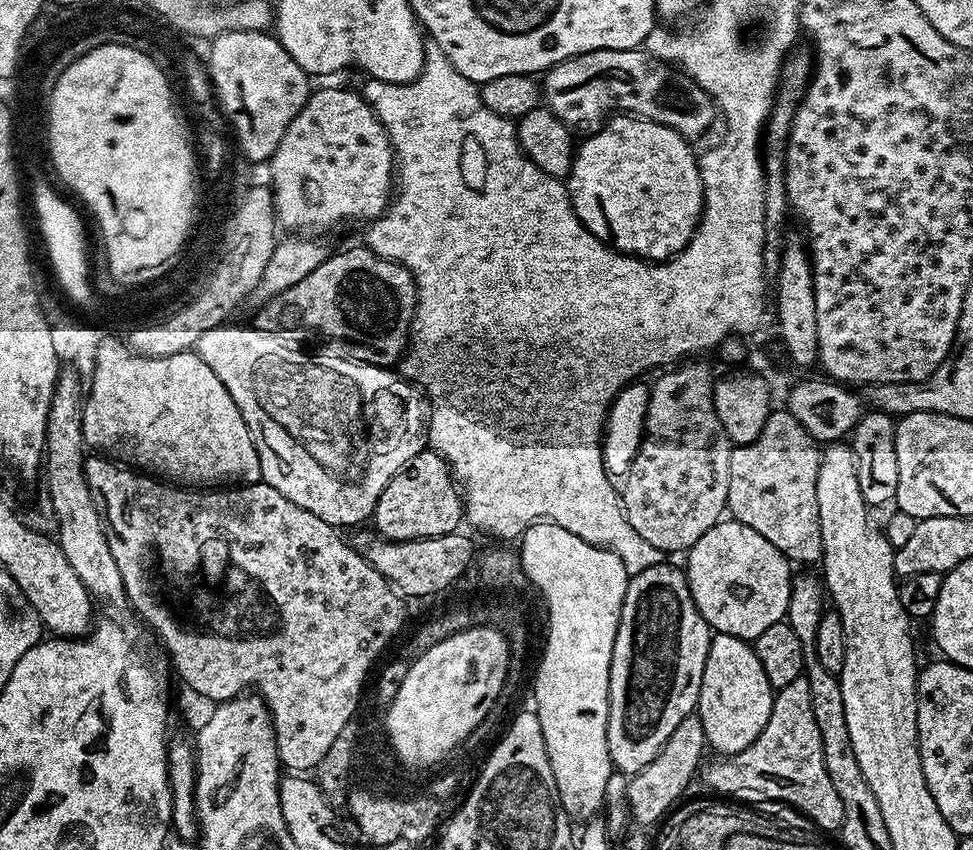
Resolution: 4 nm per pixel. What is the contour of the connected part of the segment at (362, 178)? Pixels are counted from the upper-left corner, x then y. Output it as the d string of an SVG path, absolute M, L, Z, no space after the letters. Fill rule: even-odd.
M320 88L317 92L315 89L309 95L308 100L302 106L302 110L294 118L294 122L290 122L290 126L278 146L278 150L271 158L270 167L272 167L272 181L270 181L272 200L276 204L276 214L279 223L283 227L285 224L288 230L295 230L300 234L320 234L316 232L324 232L327 228L336 228L339 224L346 223L347 220L371 221L384 211L390 200L390 185L394 180L394 153L392 145L388 143L388 133L385 132L377 116L373 114L372 107L366 103L363 95L356 93L355 96L354 93L347 92L344 88Z

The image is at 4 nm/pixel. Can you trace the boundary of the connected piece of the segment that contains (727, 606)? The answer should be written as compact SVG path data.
M725 518L710 526L686 553L690 594L713 633L734 635L754 642L762 630L781 623L788 615L793 565L774 542L766 542L758 530Z

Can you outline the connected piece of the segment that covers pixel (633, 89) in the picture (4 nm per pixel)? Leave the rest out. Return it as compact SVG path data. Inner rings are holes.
M631 48L630 50L594 50L586 54L578 54L574 58L564 60L561 64L556 64L542 76L542 100L549 110L559 118L568 128L575 130L580 134L591 134L597 132L599 128L604 127L606 121L609 119L610 114L627 114L629 116L638 116L641 120L653 120L667 128L673 128L680 136L685 138L693 138L692 136L700 136L712 124L712 119L717 119L718 109L712 103L712 99L706 94L706 90L702 90L702 86L698 86L696 81L686 72L680 71L679 68L664 63L663 60L654 58L649 52Z

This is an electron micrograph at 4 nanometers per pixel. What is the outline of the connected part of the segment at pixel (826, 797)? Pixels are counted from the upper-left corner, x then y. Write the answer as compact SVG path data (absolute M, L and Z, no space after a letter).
M805 675L794 678L790 686L778 689L773 698L769 721L750 746L746 746L741 753L713 759L709 759L703 765L702 774L704 770L705 782L716 792L757 792L768 800L781 800L784 804L793 804L798 811L805 812L818 827L832 833L839 829L844 820L842 798L838 798L838 790L834 790L834 782L830 782L830 774L826 774L824 747L818 734L818 722L814 722L814 710L810 710L810 686Z

